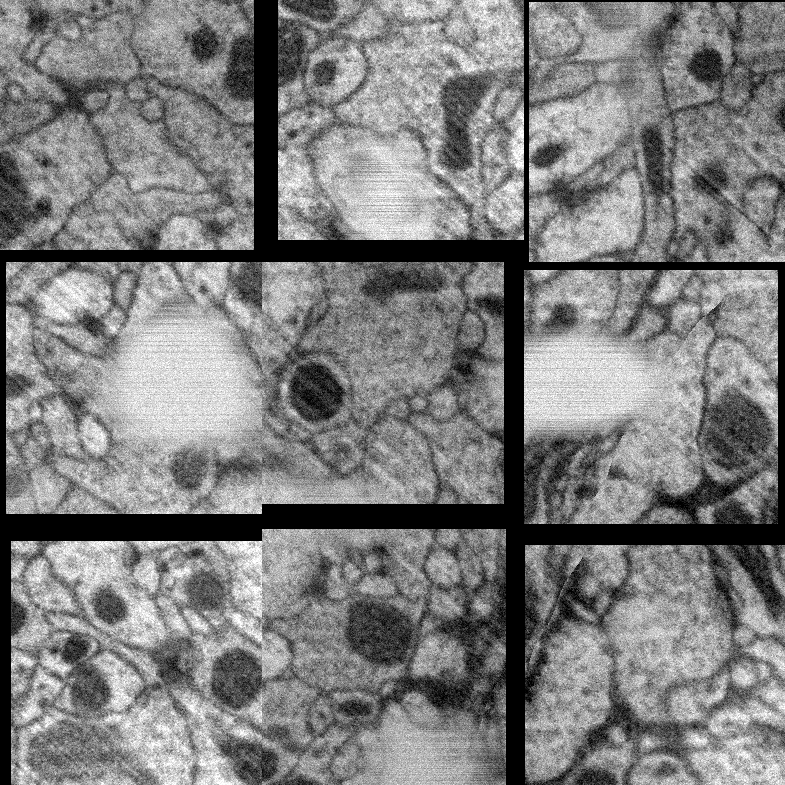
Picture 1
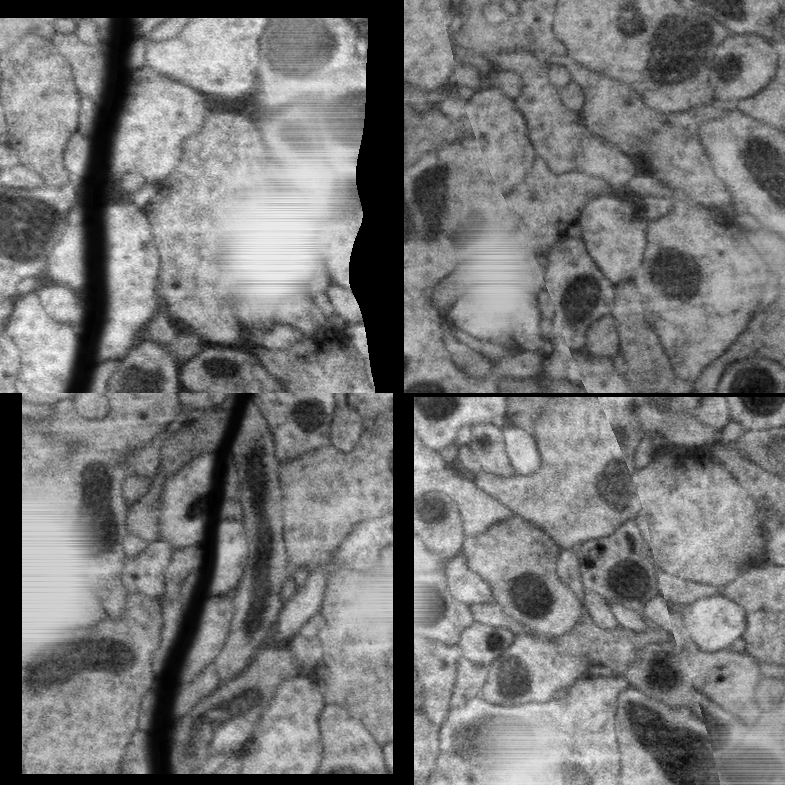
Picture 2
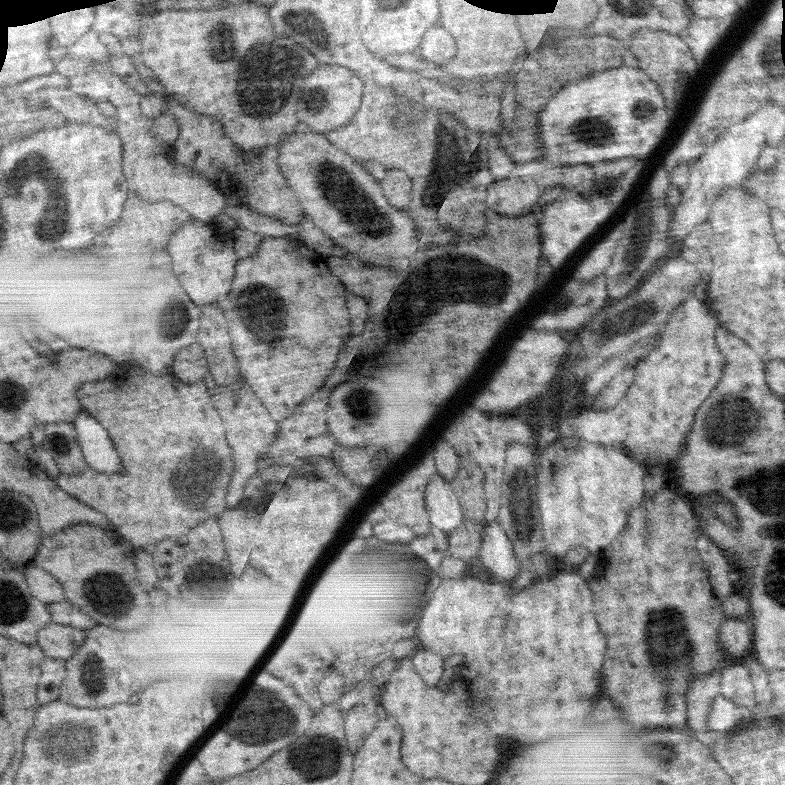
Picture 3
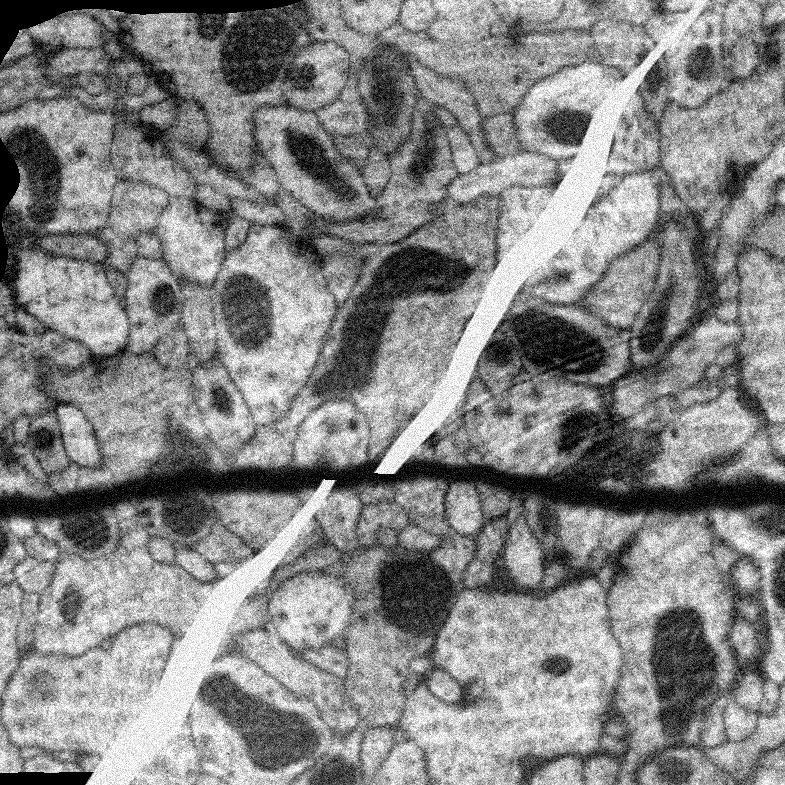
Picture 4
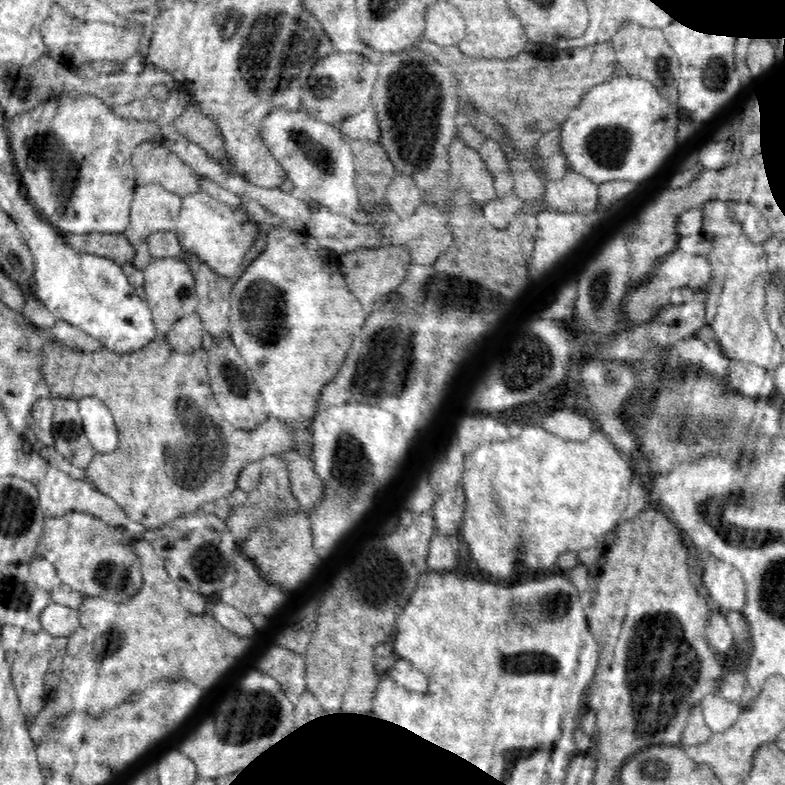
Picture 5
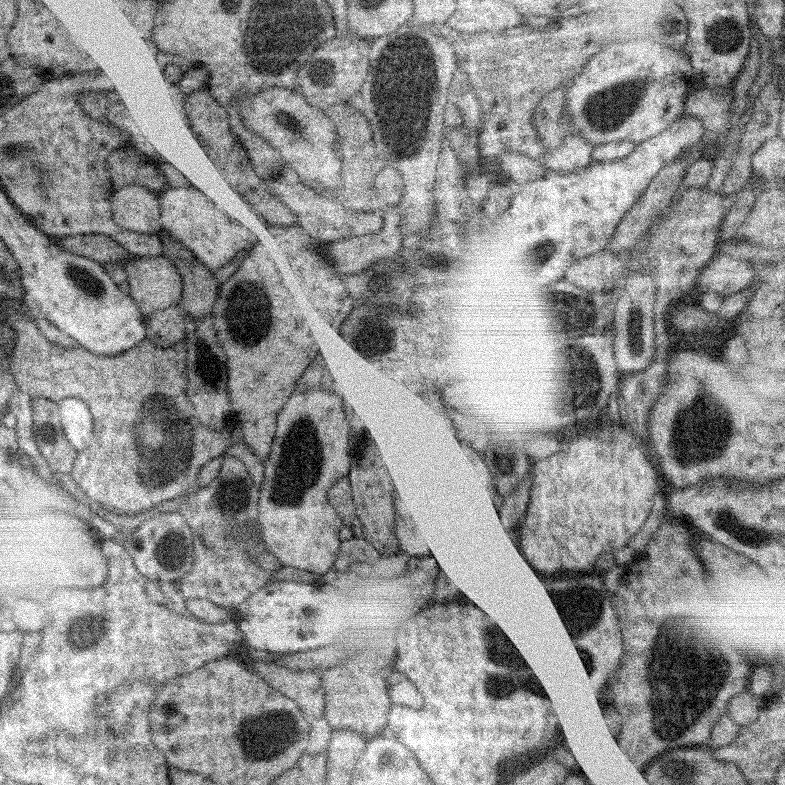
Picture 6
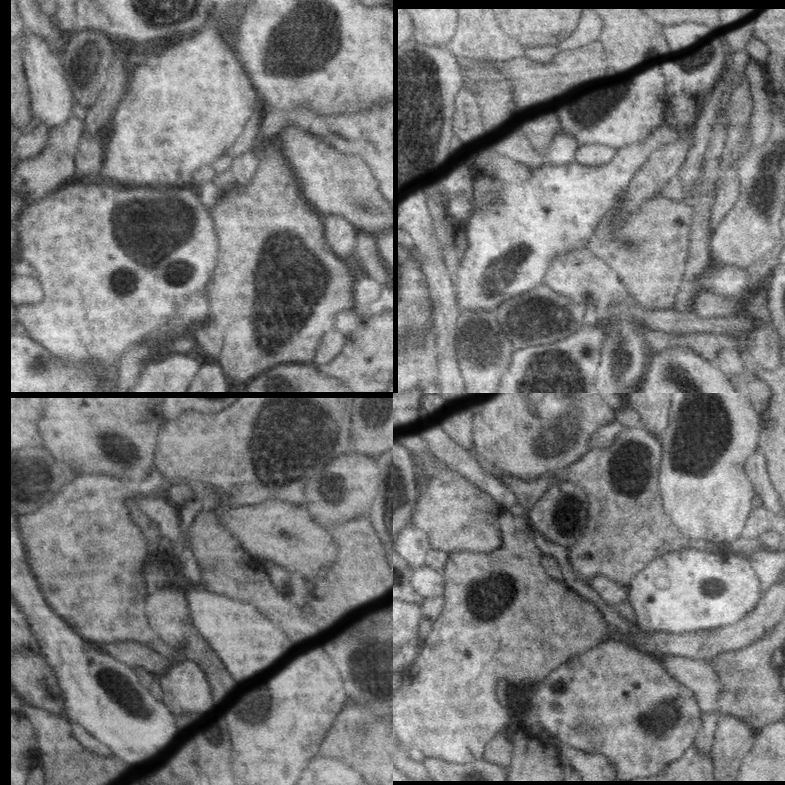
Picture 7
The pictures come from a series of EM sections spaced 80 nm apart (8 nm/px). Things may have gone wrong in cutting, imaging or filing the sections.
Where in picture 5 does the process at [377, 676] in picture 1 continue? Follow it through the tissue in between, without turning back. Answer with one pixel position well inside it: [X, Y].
[370, 578]

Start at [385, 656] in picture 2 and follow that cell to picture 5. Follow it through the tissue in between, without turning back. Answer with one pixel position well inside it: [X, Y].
[735, 313]

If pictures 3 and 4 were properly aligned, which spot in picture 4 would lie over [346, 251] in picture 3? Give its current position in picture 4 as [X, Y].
[330, 232]

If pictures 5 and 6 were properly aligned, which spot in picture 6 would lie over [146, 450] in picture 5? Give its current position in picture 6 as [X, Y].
[121, 451]

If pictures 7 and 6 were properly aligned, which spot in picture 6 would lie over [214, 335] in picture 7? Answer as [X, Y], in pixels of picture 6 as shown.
[614, 721]

